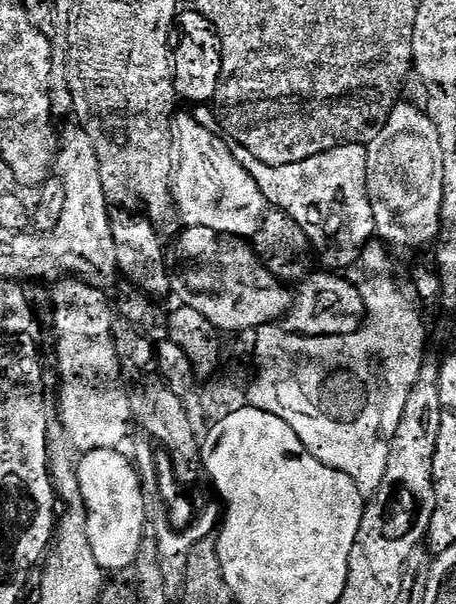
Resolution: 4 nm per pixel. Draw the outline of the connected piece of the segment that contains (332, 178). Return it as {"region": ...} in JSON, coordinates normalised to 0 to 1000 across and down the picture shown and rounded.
{"region":[[[754,237],[728,250],[623,276],[577,273],[564,295],[577,328],[623,349],[673,389],[689,421],[717,445],[761,445],[822,389],[818,346],[805,318],[805,247],[794,237]]]}

